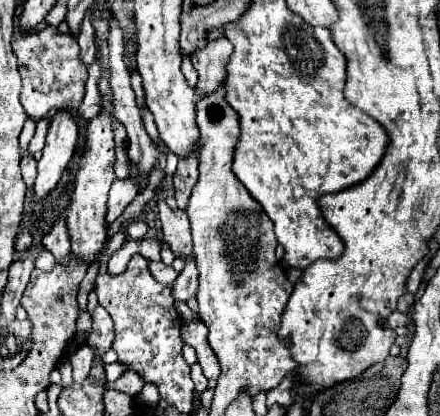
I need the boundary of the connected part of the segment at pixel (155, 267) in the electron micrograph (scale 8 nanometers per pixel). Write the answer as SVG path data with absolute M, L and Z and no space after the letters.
M149 261L149 269L159 283L168 287L172 287L178 276L178 273L171 266L165 265L162 261Z

